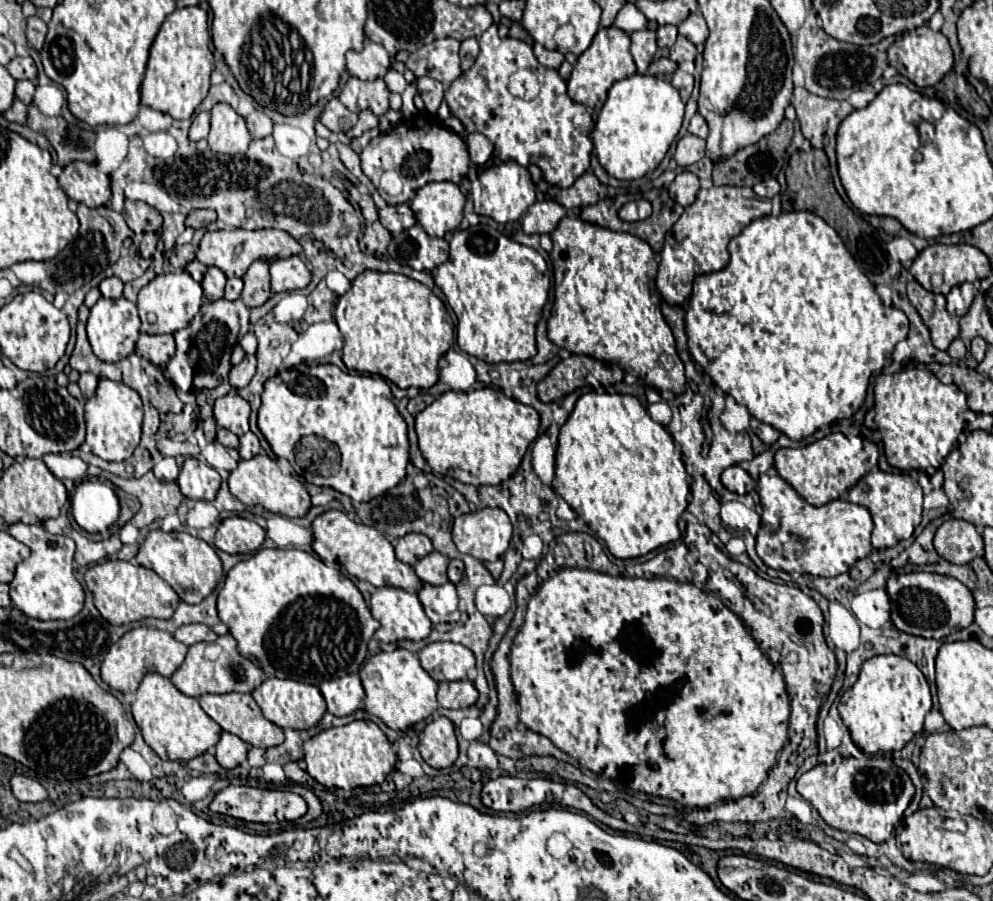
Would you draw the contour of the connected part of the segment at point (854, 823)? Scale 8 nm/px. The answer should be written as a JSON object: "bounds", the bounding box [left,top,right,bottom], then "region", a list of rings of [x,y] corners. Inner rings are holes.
{"bounds":[797,757,915,843],"region":[[[865,757],[865,759],[841,759],[839,763],[821,763],[797,779],[797,791],[819,811],[819,815],[835,829],[857,833],[873,843],[885,843],[903,811],[909,807],[915,785],[909,775],[895,765],[893,757]]]}

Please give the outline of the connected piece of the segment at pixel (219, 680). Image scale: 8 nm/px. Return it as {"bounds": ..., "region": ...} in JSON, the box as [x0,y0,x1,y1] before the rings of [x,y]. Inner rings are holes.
{"bounds":[171,635,265,697],"region":[[[223,635],[214,642],[199,642],[191,645],[183,665],[171,675],[171,681],[181,693],[191,697],[201,697],[205,693],[231,693],[231,691],[251,693],[255,687],[259,687],[265,681],[265,675],[255,661],[245,659],[237,653],[237,641],[231,635]],[[208,643],[217,643],[223,649],[215,661],[205,661],[204,652]]]}

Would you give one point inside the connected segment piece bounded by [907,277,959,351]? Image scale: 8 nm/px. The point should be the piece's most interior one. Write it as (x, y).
(944, 328)

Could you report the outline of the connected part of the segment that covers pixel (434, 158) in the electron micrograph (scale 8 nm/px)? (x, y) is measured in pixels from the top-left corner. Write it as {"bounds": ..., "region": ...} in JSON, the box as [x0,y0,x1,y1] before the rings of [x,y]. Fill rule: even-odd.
{"bounds":[361,115,471,205],"region":[[[421,115],[415,119],[405,119],[395,129],[383,131],[379,137],[371,139],[371,143],[361,151],[361,167],[375,187],[379,187],[379,177],[385,171],[389,169],[397,171],[405,181],[403,193],[397,197],[387,195],[383,199],[389,205],[399,205],[411,201],[415,193],[429,181],[461,183],[469,175],[471,159],[469,159],[469,147],[461,135],[457,135],[431,115]]]}

